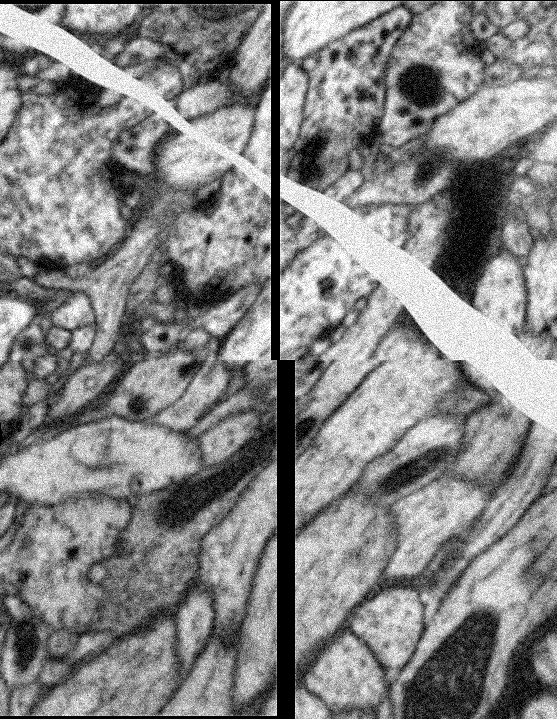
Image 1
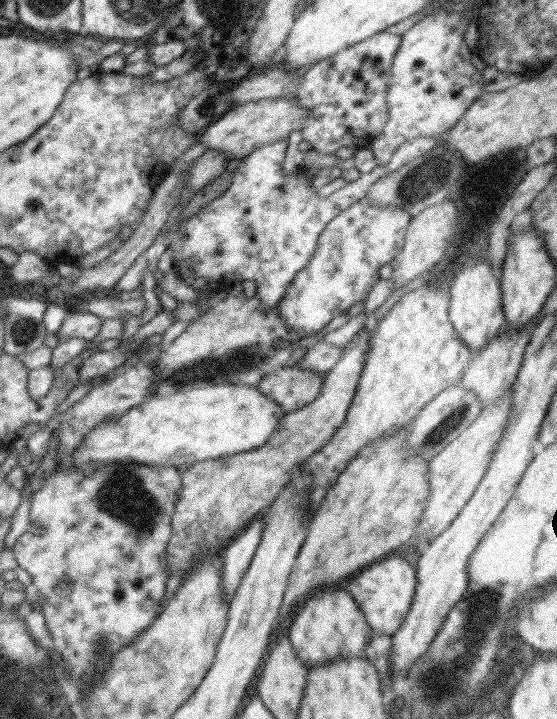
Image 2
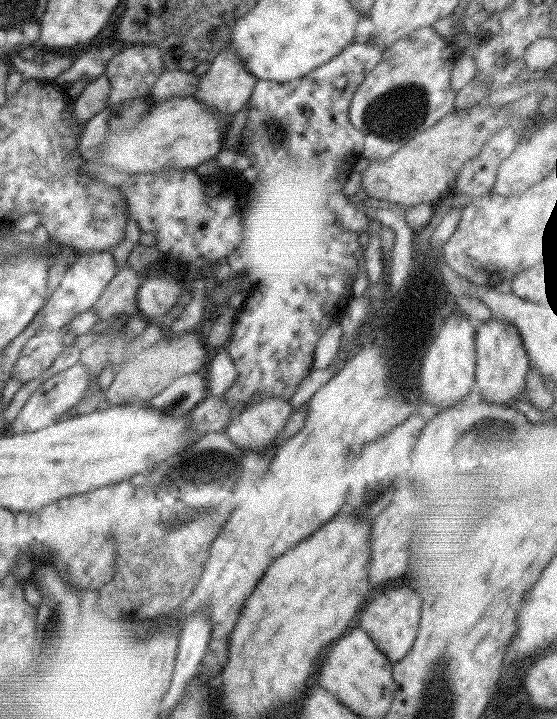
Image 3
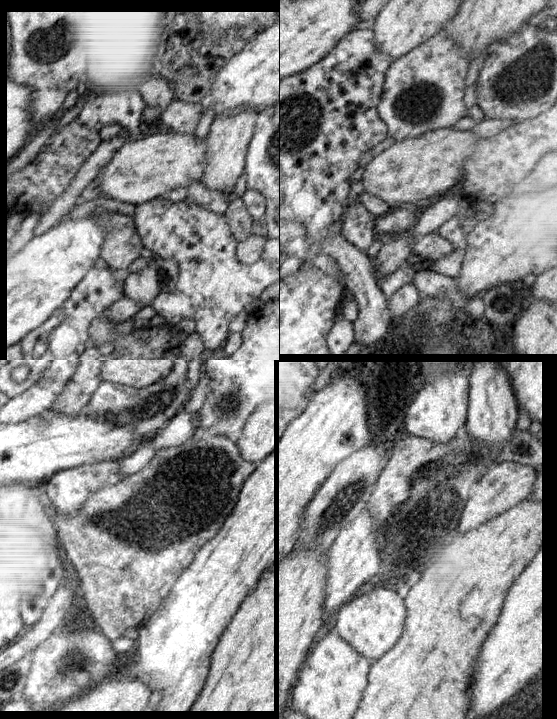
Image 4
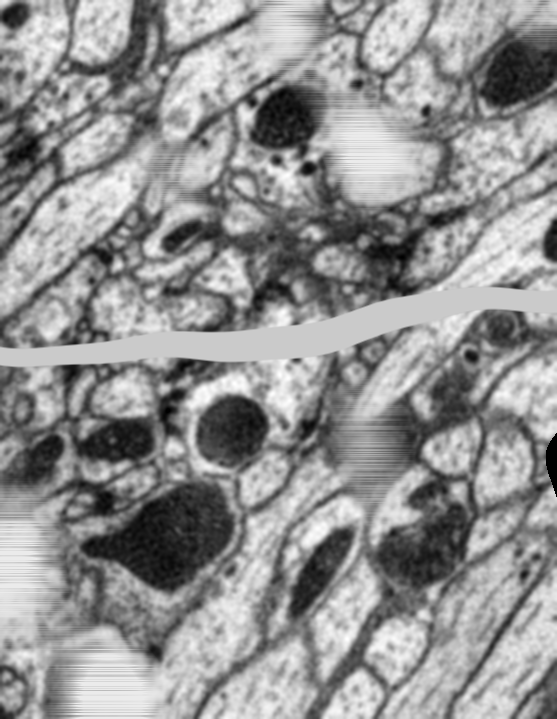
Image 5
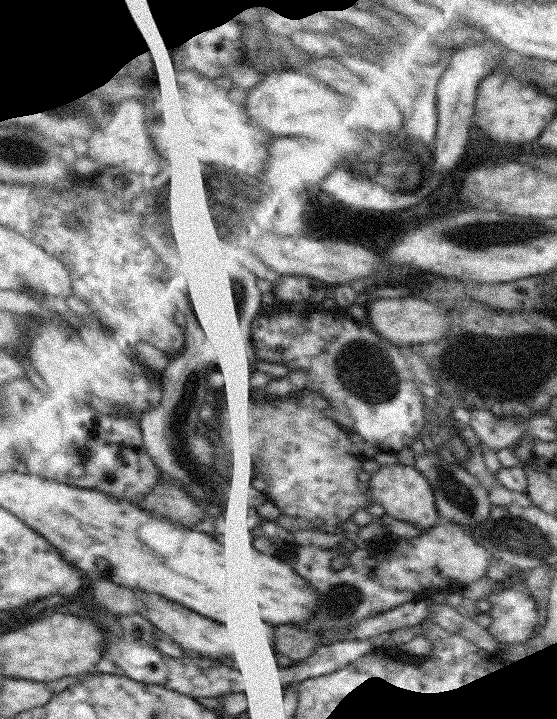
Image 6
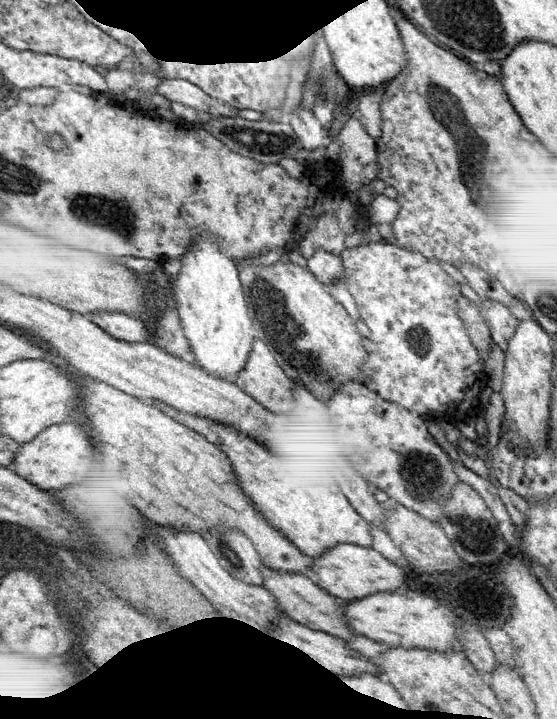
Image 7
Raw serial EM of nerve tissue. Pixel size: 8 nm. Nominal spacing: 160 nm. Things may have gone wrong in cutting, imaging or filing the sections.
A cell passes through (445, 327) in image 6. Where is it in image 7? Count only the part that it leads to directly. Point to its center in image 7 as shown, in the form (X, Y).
(263, 379)

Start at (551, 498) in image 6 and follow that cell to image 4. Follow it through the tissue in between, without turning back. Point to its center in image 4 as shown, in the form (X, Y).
(130, 544)

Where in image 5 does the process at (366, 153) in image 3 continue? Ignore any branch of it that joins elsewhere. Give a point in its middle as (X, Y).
(413, 95)

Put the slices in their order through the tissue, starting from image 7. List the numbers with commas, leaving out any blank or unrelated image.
7, 2, 1, 3, 4, 5, 6

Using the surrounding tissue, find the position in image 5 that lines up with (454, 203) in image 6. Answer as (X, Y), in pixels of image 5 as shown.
(346, 579)

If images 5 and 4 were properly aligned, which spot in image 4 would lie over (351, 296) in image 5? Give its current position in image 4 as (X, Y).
(349, 305)

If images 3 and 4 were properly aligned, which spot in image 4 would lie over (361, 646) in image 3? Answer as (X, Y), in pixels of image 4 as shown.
(336, 638)

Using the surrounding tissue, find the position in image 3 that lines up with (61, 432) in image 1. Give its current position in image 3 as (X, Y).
(49, 429)

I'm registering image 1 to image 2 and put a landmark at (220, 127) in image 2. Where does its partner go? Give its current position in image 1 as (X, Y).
(219, 123)

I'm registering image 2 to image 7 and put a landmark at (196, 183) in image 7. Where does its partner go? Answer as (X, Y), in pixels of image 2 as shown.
(107, 444)

